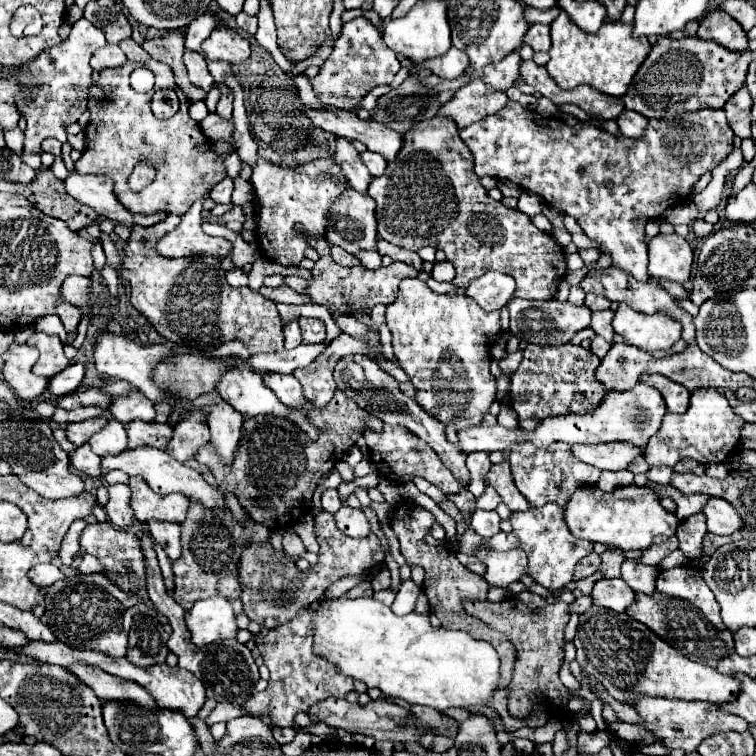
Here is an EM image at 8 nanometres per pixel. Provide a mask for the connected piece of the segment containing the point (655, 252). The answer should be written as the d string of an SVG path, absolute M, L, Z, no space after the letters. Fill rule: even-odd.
M658 234L648 242L648 274L658 280L686 282L692 270L692 248L678 234Z

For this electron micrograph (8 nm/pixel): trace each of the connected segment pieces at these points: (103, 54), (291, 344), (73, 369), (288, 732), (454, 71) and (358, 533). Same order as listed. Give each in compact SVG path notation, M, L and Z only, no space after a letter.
M106 44L104 48L100 48L100 50L94 52L94 56L92 56L92 60L90 60L90 66L92 66L92 70L100 72L100 70L104 70L104 68L122 66L124 60L126 60L126 56L124 56L124 52L120 50L120 46L116 46L116 44Z
M294 320L292 324L288 324L284 328L284 348L296 348L300 342L302 342L302 336L300 336L300 328L298 328L298 320Z
M82 362L68 366L66 370L62 370L60 374L56 374L54 378L50 378L50 382L48 382L48 392L50 392L52 396L72 394L72 392L80 386L80 382L82 382L82 378L84 378L84 368L86 368L86 366L84 366Z
M276 726L276 728L272 728L272 734L274 734L276 742L280 742L280 744L288 744L288 742L294 740L296 730L294 730L294 728L284 728L284 730L280 730L280 728Z
M452 46L444 56L430 58L428 62L416 64L416 68L428 68L432 74L440 78L458 78L468 68L468 56Z
M342 506L336 514L336 526L340 532L352 536L352 538L362 538L366 534L370 534L370 524L364 516L362 510L352 510L348 506Z

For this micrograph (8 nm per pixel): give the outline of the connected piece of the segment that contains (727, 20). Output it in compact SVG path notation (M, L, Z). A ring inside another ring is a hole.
M714 10L700 20L700 28L696 32L700 40L714 40L728 50L746 50L748 38L744 28L722 10Z

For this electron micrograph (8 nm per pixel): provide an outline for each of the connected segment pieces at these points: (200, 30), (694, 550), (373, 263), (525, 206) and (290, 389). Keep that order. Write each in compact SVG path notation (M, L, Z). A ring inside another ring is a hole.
M212 12L202 14L200 18L196 18L190 26L188 26L188 34L186 34L186 48L200 52L200 44L218 28L218 20Z
M698 512L690 516L688 520L682 520L678 526L678 540L680 540L680 550L690 558L696 560L702 556L702 538L706 534L706 520L704 514Z
M360 250L360 254L356 254L356 258L360 260L360 264L364 266L364 268L372 268L372 270L376 270L376 268L380 268L380 254L378 252L370 252L370 250Z
M522 192L520 198L518 198L518 206L516 206L516 208L518 208L520 212L524 212L524 214L528 214L528 216L532 218L532 216L536 216L538 212L542 212L544 202L542 202L542 198L540 198L538 194Z
M264 374L264 386L268 386L280 402L284 402L284 406L288 408L298 408L300 402L304 400L304 394L302 394L302 386L300 382L290 374L290 376L284 376L284 374Z

